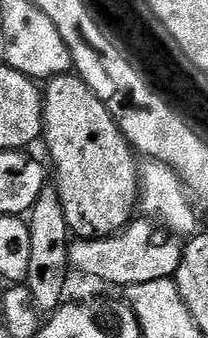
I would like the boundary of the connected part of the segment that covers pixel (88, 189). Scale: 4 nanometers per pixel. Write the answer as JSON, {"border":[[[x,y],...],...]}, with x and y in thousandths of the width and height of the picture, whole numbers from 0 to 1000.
{"border":[[[365,216],[288,219],[279,231],[231,234],[207,254],[216,308],[216,379],[207,420],[236,429],[236,467],[274,500],[274,562],[284,595],[313,621],[317,657],[337,683],[370,698],[462,698],[514,704],[572,692],[625,666],[649,621],[649,491],[620,470],[620,417],[582,399],[563,352],[486,305],[476,284],[418,260],[418,249]]]}

